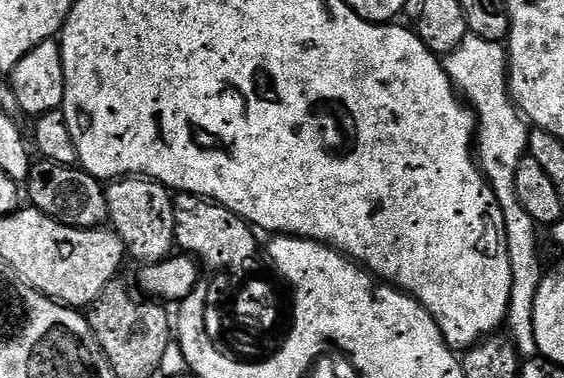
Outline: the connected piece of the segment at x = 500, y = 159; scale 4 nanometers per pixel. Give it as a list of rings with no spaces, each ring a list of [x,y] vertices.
[[[467,35],[454,52],[449,53],[443,60],[445,73],[451,78],[454,88],[463,97],[464,103],[473,109],[477,121],[475,133],[475,156],[486,180],[493,185],[493,193],[503,210],[505,219],[505,233],[507,234],[507,254],[511,258],[511,302],[507,317],[507,335],[517,347],[517,354],[522,358],[533,358],[538,355],[535,342],[535,294],[539,294],[539,286],[543,275],[541,256],[537,253],[538,225],[534,224],[531,214],[519,206],[515,194],[515,170],[519,170],[521,157],[526,155],[529,146],[530,125],[524,116],[517,111],[512,96],[509,95],[509,58],[504,43],[495,40],[484,40],[475,35]]]

